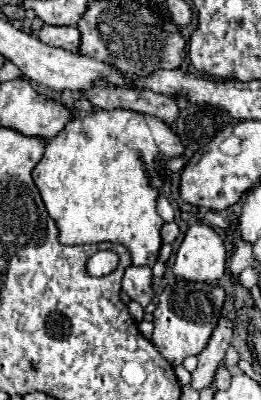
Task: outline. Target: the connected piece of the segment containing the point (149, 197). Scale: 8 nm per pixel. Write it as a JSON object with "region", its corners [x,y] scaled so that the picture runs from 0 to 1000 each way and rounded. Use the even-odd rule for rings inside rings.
{"region":[[[456,270],[456,275],[372,275],[372,280],[333,285],[333,290],[318,290],[318,295],[280,295],[280,300],[249,315],[249,325],[241,325],[226,340],[211,340],[203,350],[180,355],[172,385],[165,385],[157,405],[126,420],[126,450],[134,450],[134,460],[142,460],[149,480],[157,480],[157,495],[165,495],[165,505],[172,505],[172,520],[180,520],[188,540],[195,540],[195,545],[211,550],[211,560],[218,560],[226,605],[234,605],[234,610],[456,605],[456,610],[471,610],[471,615],[494,625],[510,665],[571,665],[571,670],[579,670],[579,665],[602,655],[602,635],[609,635],[609,620],[617,620],[617,585],[609,585],[609,575],[617,575],[617,565],[625,565],[625,550],[617,550],[617,540],[609,540],[602,525],[594,525],[594,500],[602,500],[609,470],[617,470],[609,430],[617,430],[632,400],[648,400],[648,395],[663,395],[663,390],[693,390],[701,375],[709,375],[709,365],[701,365],[701,355],[686,350],[678,330],[670,330],[640,305],[625,305],[617,295],[579,290],[579,285],[540,285],[540,280],[517,280],[517,275]]]}

